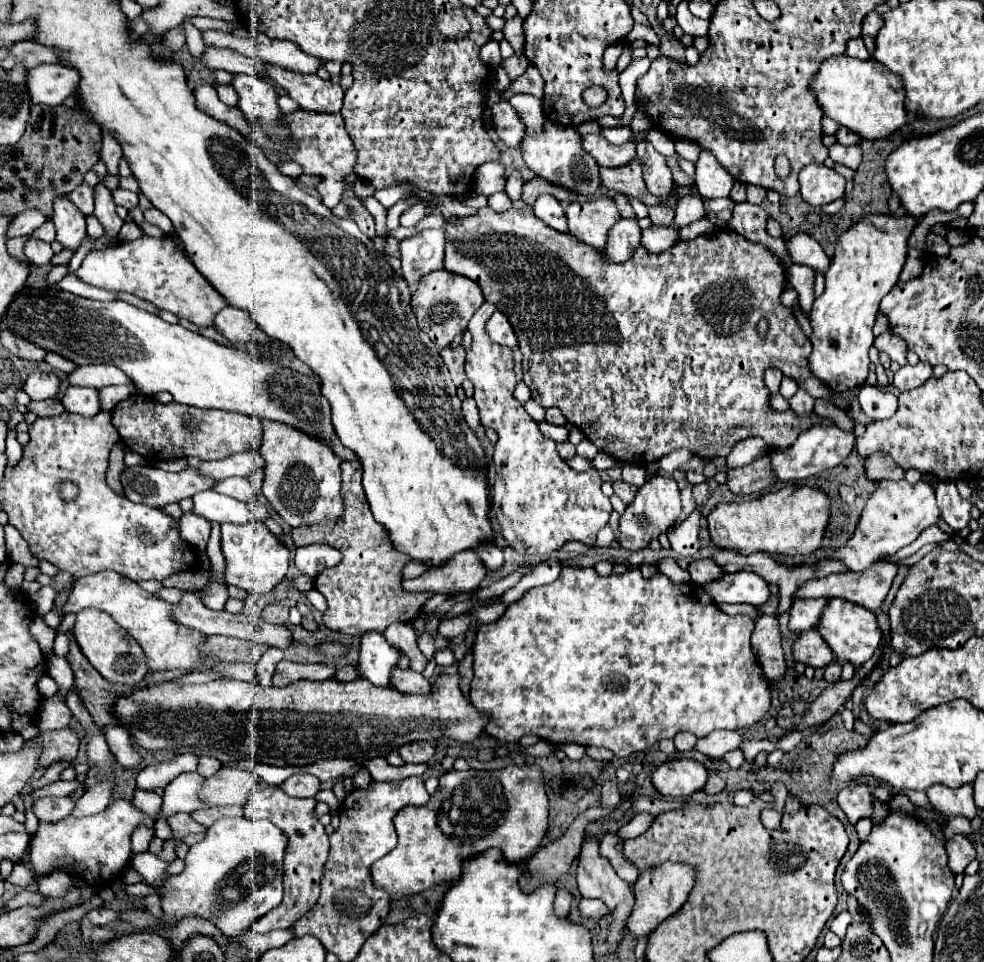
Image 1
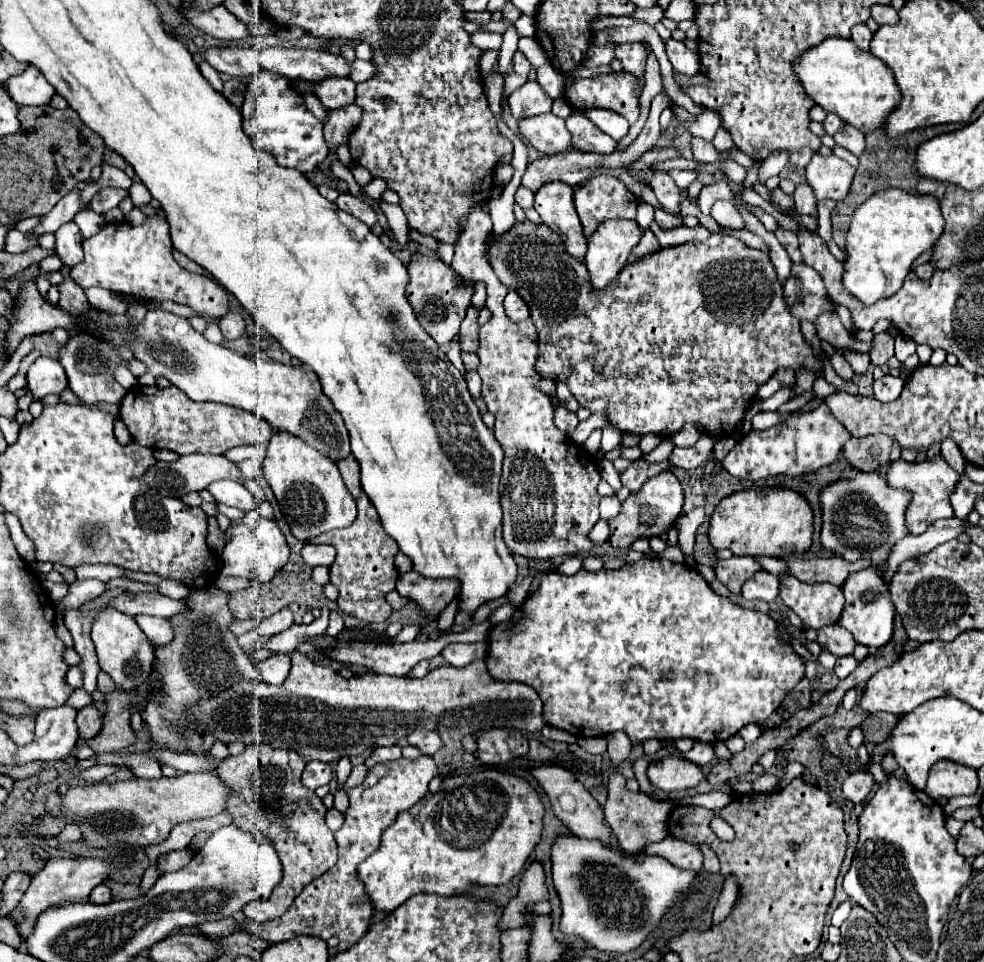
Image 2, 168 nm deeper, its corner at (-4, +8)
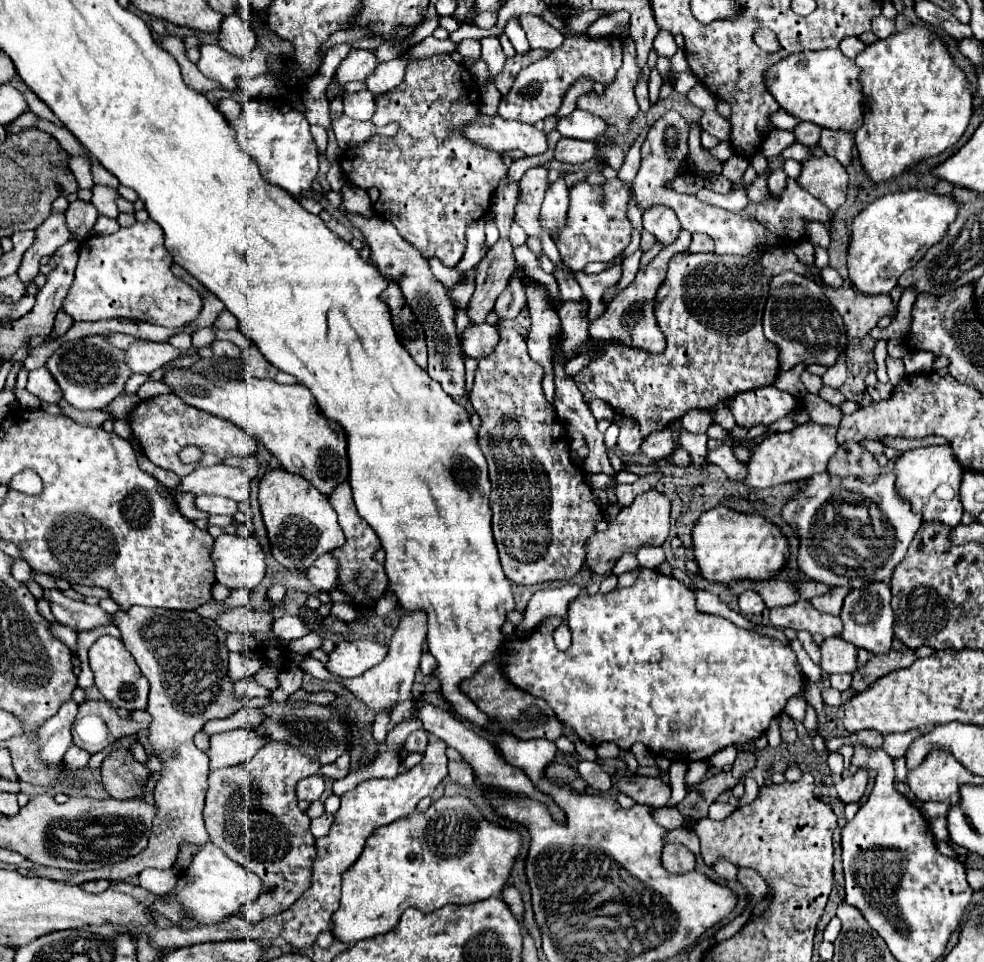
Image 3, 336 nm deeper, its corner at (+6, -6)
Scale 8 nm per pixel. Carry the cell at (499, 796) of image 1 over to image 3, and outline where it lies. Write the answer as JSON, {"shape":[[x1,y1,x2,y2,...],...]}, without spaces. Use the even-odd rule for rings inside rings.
{"shape":[[442,796,434,800,426,812,412,812,406,818,378,828,368,838,366,848,356,864,342,874,342,900,340,908,332,916,336,926,334,936,352,946,358,940,392,930,398,924,402,912,410,906,422,912,434,912,446,904,470,904,500,896,510,880,510,872,520,854,520,848,522,834,480,818,478,806,468,796]]}

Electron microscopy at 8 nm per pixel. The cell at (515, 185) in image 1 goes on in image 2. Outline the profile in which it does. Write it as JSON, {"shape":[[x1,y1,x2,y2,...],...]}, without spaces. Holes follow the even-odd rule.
{"shape":[[520,186,518,192,516,192,516,204,518,204,522,210,532,208,532,204,534,204,534,192,532,192,532,190,526,190,524,186]]}

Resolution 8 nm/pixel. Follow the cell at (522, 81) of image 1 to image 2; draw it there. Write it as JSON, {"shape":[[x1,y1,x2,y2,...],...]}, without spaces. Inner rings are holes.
{"shape":[[544,64,542,68,538,68,538,82,540,86,548,92,550,98,560,98,564,92,564,78,562,72,558,72,552,64]]}

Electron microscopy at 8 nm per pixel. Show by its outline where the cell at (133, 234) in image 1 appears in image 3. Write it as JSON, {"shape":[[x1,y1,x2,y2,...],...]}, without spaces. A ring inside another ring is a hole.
{"shape":[[94,186,92,192,94,192,92,204,98,208,98,212,108,218,118,218,120,212,116,208,116,190,106,186]]}

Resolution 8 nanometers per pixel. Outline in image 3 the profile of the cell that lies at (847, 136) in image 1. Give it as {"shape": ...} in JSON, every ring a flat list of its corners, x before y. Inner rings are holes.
{"shape":[[800,122,796,128,794,128,794,136,798,142,806,144,806,146,818,146,820,142,820,132,822,128,812,124,812,122]]}

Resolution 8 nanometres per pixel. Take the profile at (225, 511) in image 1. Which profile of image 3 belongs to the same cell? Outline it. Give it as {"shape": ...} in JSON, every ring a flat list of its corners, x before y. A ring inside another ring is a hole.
{"shape":[[196,496,196,506,208,514,224,514,230,518,234,518,234,514,238,512,236,502,224,496]]}

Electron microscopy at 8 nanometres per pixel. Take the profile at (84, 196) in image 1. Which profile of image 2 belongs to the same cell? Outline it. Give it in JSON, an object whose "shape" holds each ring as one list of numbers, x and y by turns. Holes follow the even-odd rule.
{"shape":[[72,190,46,216,40,218,40,224,30,234,36,234,36,236,48,234,48,232,54,234,64,222,70,222,76,216,76,212,80,212,80,210,84,210,84,206,78,206,78,190]]}

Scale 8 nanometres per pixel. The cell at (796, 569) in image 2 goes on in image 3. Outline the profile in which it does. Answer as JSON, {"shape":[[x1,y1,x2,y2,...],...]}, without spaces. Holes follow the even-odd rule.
{"shape":[[830,588,828,594,822,596,814,596,812,598,812,606,820,612,830,612,830,614,840,614,844,596,850,592,850,588]]}

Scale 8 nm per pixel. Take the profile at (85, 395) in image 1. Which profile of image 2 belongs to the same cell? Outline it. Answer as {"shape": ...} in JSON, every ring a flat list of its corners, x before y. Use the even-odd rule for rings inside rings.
{"shape":[[78,332,78,334,70,336,70,340,60,348,58,360,66,370,70,390,82,402,86,402,86,404,94,404,94,402,118,404,118,402,122,402,126,390,114,378,114,368,120,364,120,354,116,350,116,346,112,346,110,342,104,342,90,332]]}

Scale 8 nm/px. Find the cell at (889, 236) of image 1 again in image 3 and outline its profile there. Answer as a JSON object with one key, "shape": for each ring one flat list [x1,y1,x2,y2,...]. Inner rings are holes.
{"shape":[[894,192,886,194,878,200,874,200,868,208,864,208,852,222,852,238,848,244,848,276,852,286,860,294,890,294,892,288,898,284,898,278,912,268,924,252,934,246,950,226,950,222,956,218,954,200,950,196,938,196,934,192]]}

